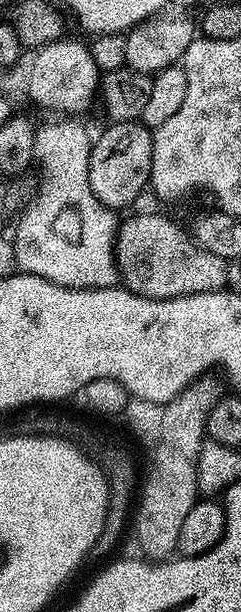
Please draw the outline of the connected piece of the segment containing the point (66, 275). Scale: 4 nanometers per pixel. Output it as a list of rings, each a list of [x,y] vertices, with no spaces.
[[[79,120],[57,121],[57,125],[41,124],[36,131],[34,157],[41,161],[40,186],[36,202],[25,207],[16,225],[16,268],[67,289],[106,289],[118,281],[118,217],[90,191],[88,164],[93,138],[76,122]]]

